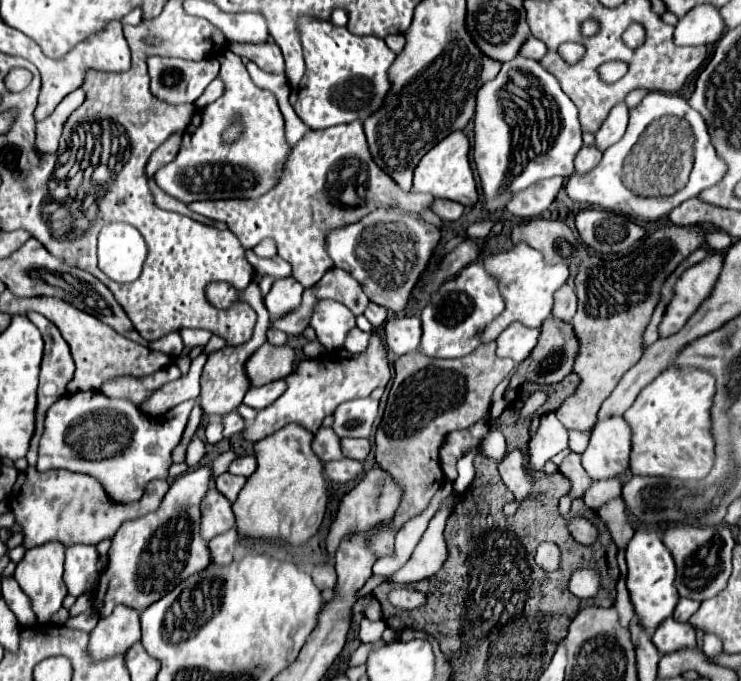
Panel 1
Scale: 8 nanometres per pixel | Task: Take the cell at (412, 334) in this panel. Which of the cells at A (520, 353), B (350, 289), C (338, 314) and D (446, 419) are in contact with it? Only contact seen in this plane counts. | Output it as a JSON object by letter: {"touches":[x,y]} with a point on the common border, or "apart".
{"A":"apart","B":"apart","C":"apart","D":{"touches":[408,352]}}

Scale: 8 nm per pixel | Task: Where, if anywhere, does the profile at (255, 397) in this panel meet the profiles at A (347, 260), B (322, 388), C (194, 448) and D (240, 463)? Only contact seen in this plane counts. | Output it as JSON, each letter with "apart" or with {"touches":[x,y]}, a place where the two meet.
{"A":"apart","B":{"touches":[276,398]},"C":"apart","D":"apart"}

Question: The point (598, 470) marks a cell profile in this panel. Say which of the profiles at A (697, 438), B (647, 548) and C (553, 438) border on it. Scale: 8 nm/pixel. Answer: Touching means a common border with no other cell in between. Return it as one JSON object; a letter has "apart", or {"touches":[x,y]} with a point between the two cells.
{"A":{"touches":[631,440]},"B":"apart","C":"apart"}

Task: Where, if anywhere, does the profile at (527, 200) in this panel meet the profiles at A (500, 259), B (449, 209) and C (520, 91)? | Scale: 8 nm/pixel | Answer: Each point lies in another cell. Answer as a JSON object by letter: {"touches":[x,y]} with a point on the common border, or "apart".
{"A":"apart","B":"apart","C":{"touches":[532,184]}}

